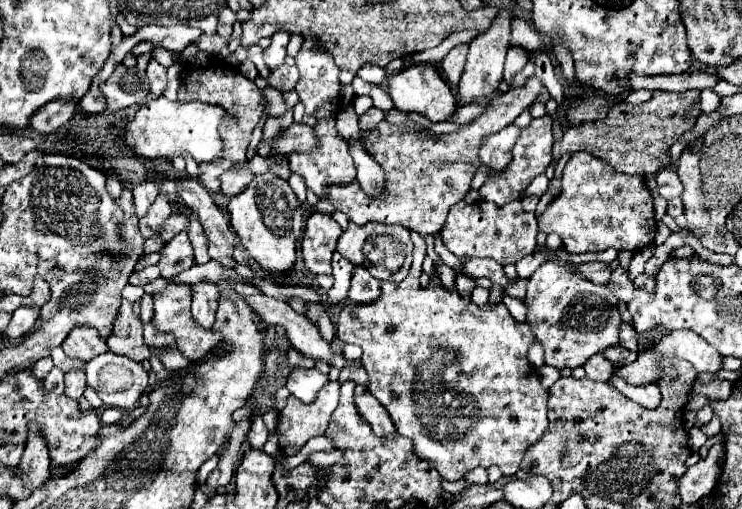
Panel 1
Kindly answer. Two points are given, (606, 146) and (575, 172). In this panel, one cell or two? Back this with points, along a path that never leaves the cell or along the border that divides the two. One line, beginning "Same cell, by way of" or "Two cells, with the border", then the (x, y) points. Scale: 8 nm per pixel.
Two cells, with the border (572, 155), (583, 151), (596, 156), (601, 162), (608, 162), (615, 170), (643, 177)

